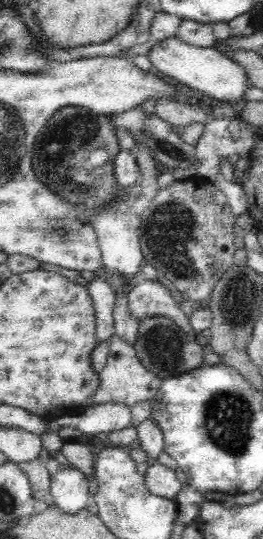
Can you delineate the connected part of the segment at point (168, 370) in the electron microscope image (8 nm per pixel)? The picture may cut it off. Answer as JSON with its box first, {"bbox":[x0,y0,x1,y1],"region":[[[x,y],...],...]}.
{"bbox":[133,315,205,380],"region":[[[162,315],[144,316],[137,325],[133,348],[136,357],[142,365],[163,380],[186,374],[191,370],[200,368],[202,356],[205,351],[205,343],[190,336],[178,324],[169,317]]]}

